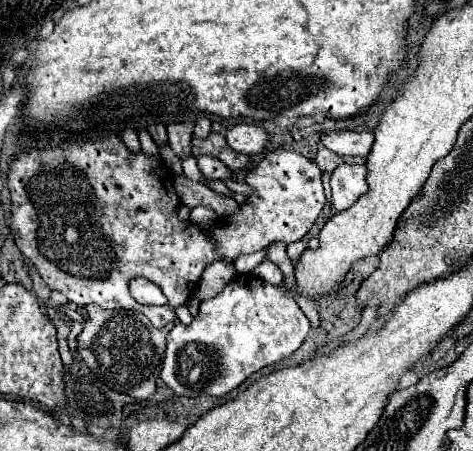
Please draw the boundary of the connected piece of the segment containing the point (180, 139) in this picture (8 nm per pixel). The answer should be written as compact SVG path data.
M171 123L167 127L169 145L179 159L191 155L191 137L193 137L193 123Z

